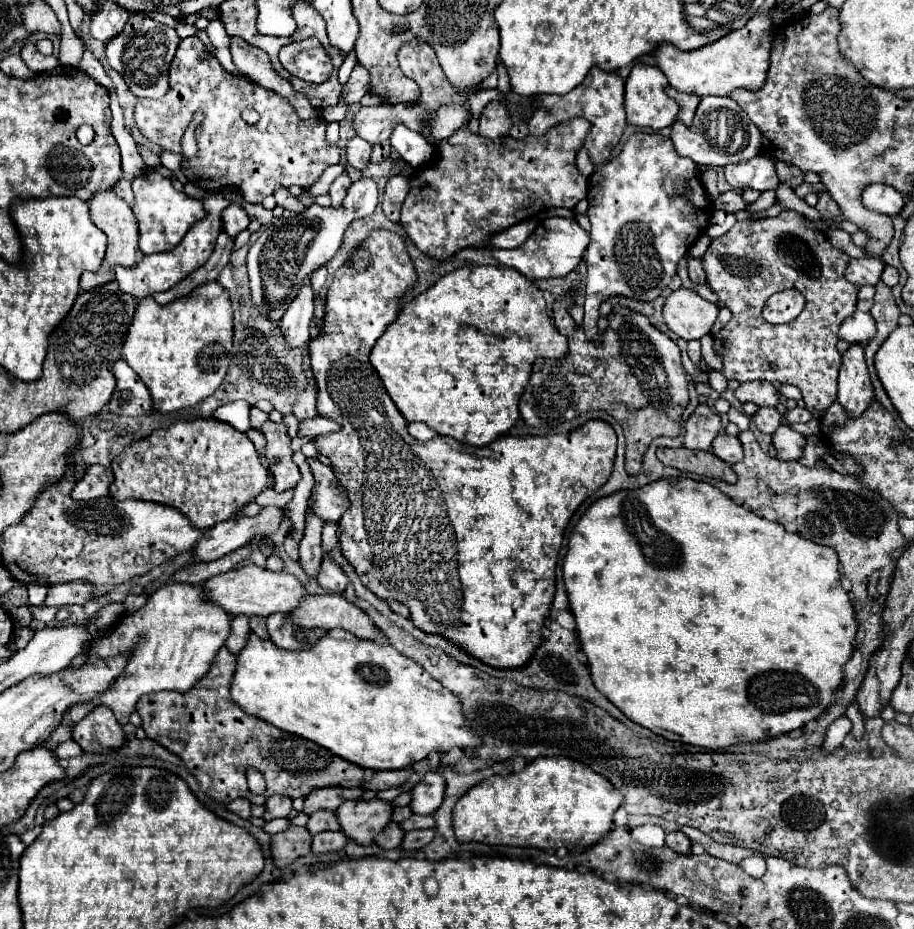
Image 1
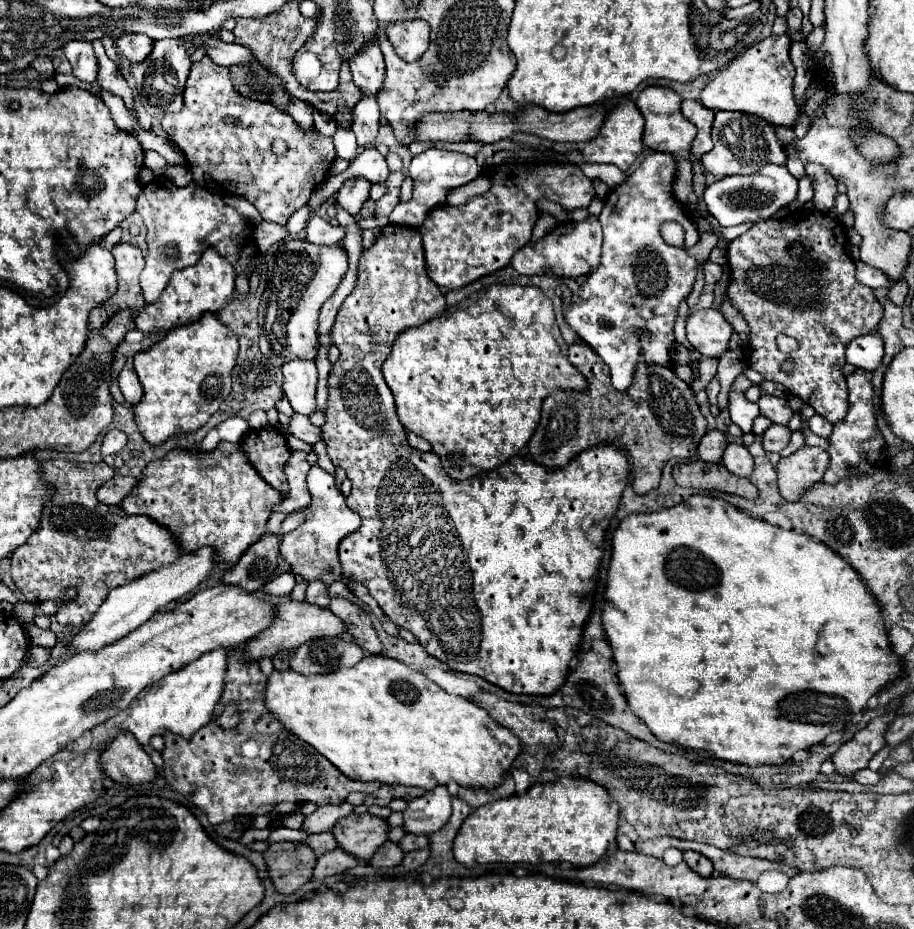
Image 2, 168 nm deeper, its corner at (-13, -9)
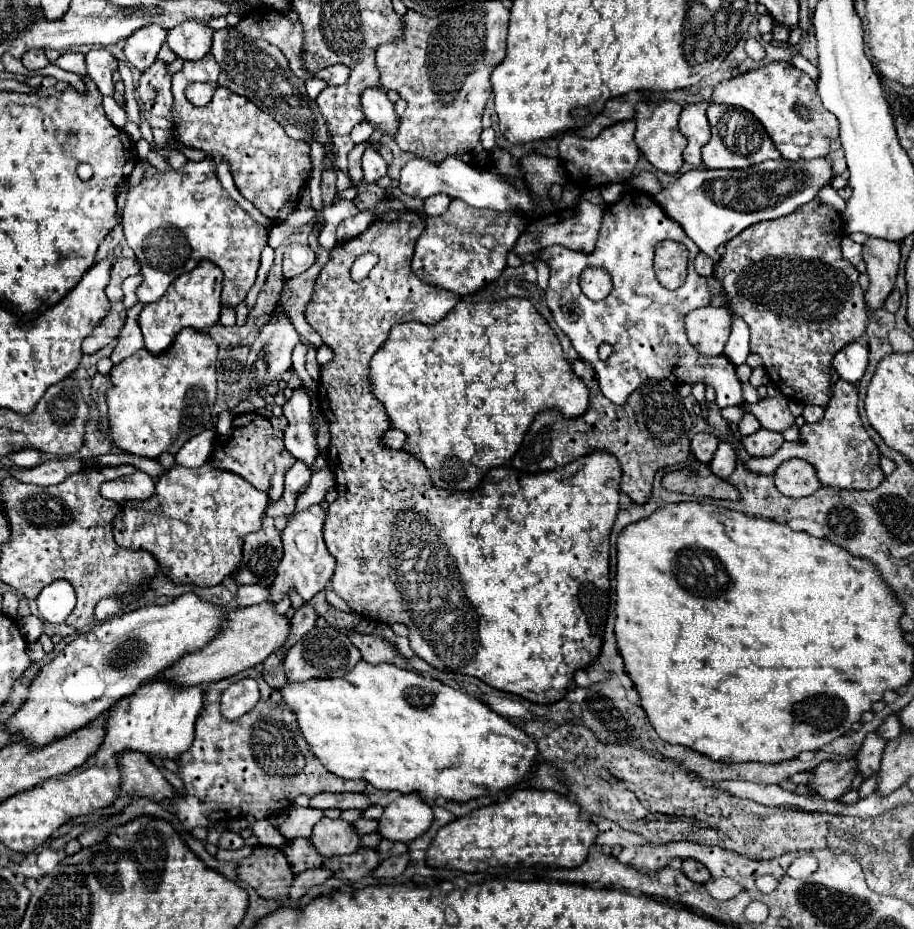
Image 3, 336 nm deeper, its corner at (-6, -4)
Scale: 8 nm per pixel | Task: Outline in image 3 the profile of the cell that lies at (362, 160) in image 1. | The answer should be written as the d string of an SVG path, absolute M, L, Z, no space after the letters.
M367 147L363 153L363 173L365 173L365 181L373 183L375 179L387 175L387 161L379 155L379 151L375 147Z

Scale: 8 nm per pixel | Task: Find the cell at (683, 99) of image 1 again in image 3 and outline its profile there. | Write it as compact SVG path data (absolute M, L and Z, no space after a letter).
M707 103L687 105L679 119L679 129L683 137L687 137L687 147L683 151L683 159L691 165L701 165L701 147L709 141L709 121L705 117Z

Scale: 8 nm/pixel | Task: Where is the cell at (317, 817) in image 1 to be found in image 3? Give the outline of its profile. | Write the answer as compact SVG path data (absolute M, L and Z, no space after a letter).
M293 839L289 841L283 849L281 849L289 861L289 865L293 867L293 875L297 877L299 873L319 867L323 857L317 855L315 847L309 843L309 839Z

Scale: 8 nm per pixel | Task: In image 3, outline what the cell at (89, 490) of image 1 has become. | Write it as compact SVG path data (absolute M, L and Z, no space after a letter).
M135 471L133 475L115 479L115 481L107 481L101 485L101 495L105 499L123 503L123 501L145 501L149 497L153 497L155 493L155 483L153 479L143 473L143 471Z

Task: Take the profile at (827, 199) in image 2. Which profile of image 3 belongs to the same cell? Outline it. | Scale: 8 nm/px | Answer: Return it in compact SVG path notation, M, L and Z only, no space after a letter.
M771 63L717 85L713 101L721 105L739 105L751 111L773 139L775 149L789 161L825 157L829 155L831 143L839 137L837 117L821 105L815 81L787 63Z

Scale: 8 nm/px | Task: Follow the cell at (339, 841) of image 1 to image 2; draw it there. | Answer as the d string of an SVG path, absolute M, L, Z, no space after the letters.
M340 846L334 848L332 852L326 852L318 858L318 864L314 868L314 878L316 880L322 880L326 876L332 876L332 874L342 874L344 870L348 868L354 868L356 866L356 858L348 852L344 852Z

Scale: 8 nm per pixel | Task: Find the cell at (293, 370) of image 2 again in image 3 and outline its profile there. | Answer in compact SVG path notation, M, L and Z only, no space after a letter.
M303 389L293 391L291 399L285 403L283 413L289 421L285 429L285 447L287 451L311 467L319 455L317 431L311 427L311 401Z

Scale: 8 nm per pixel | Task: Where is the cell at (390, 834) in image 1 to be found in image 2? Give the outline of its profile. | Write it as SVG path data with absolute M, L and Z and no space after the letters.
M384 842L384 846L376 852L376 856L370 860L372 866L384 866L384 868L392 868L402 864L404 858L404 850L400 850L398 842Z

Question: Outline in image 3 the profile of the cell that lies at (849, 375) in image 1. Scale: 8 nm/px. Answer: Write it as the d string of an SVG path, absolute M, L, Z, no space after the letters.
M837 381L833 389L833 397L825 407L825 417L819 423L805 423L799 429L799 439L795 443L783 443L779 451L769 459L747 459L745 467L753 473L771 475L775 467L791 457L805 459L817 471L817 479L823 487L833 489L875 489L881 479L885 479L879 467L879 451L875 443L869 439L867 431L861 425L857 413L857 387L851 383Z

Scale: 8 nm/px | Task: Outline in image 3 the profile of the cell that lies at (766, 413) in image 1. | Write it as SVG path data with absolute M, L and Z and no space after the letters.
M759 429L749 437L743 437L743 447L751 457L771 457L783 443L783 435L767 429Z

